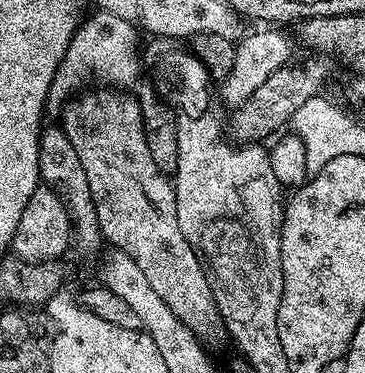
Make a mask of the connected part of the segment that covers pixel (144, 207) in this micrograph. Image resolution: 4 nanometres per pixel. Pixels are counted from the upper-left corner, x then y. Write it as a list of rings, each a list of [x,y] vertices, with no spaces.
[[[110,85],[99,86],[99,91],[86,91],[83,95],[78,95],[75,99],[70,99],[66,103],[66,108],[62,111],[62,120],[60,126],[67,137],[72,141],[73,148],[80,159],[80,165],[83,166],[87,173],[88,186],[91,189],[92,201],[96,205],[96,217],[98,218],[98,228],[102,230],[102,237],[111,248],[128,253],[128,257],[132,257],[132,261],[136,261],[136,266],[144,273],[144,278],[152,285],[160,301],[164,301],[164,305],[168,305],[168,309],[172,309],[172,313],[176,313],[176,317],[180,317],[180,321],[184,321],[184,325],[188,325],[188,329],[192,329],[192,333],[197,339],[202,340],[203,344],[218,343],[221,339],[227,338],[226,328],[222,326],[222,318],[218,312],[218,306],[214,300],[212,293],[212,285],[206,276],[206,268],[202,262],[198,260],[198,255],[192,249],[192,245],[188,245],[188,241],[184,237],[184,233],[180,233],[180,221],[176,217],[176,197],[174,196],[174,184],[171,180],[158,168],[156,161],[152,161],[152,153],[148,150],[148,141],[144,133],[144,125],[142,124],[142,114],[140,113],[140,105],[137,98],[129,90],[115,89]]]

